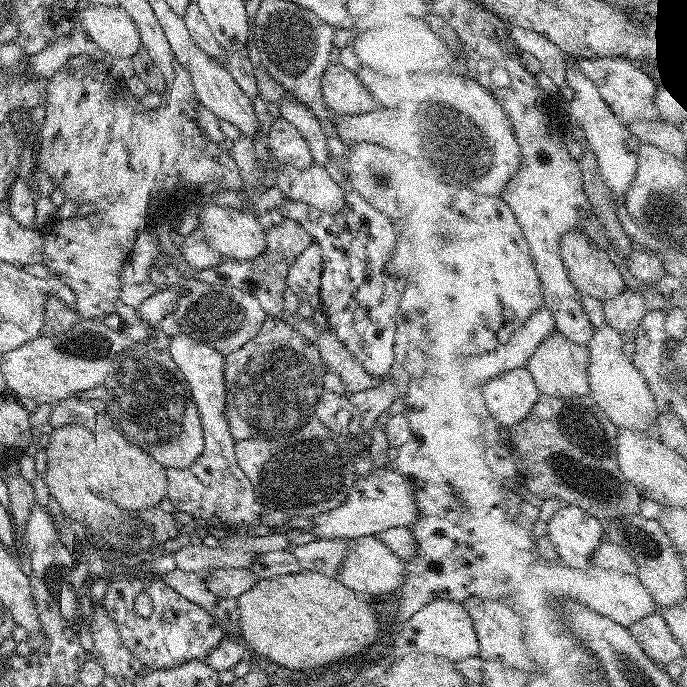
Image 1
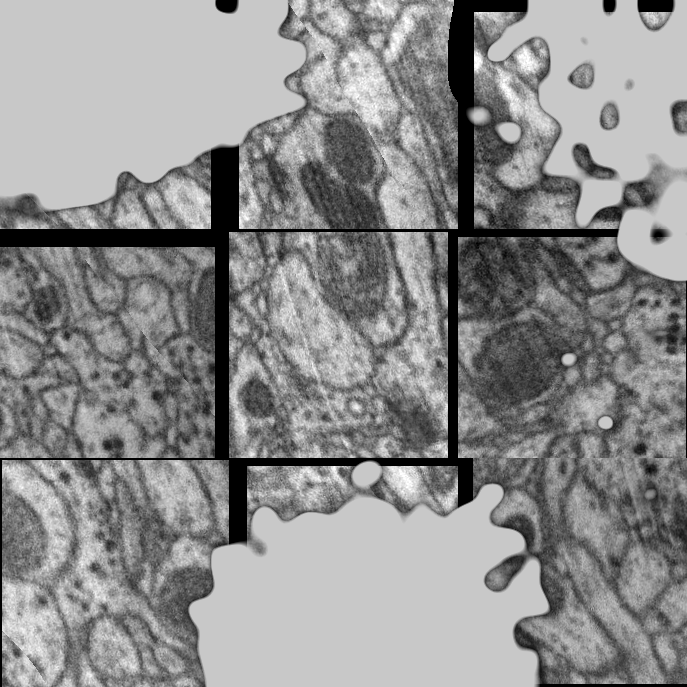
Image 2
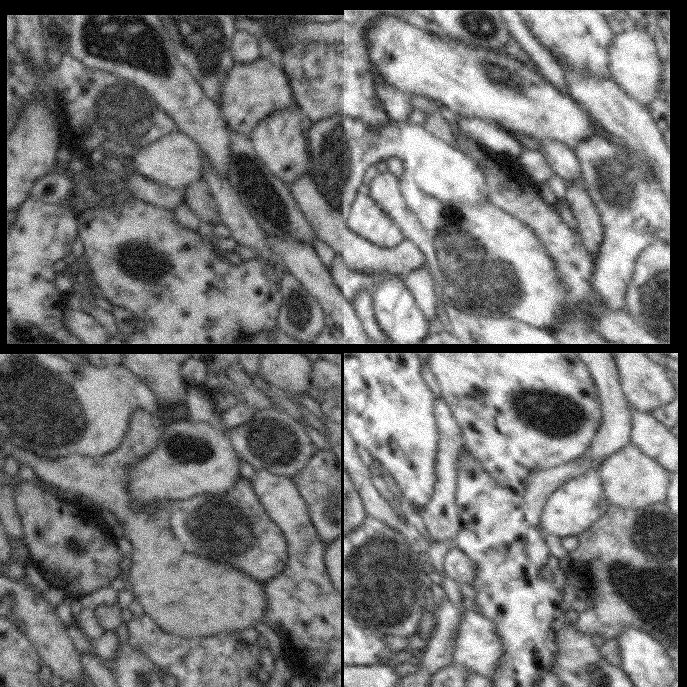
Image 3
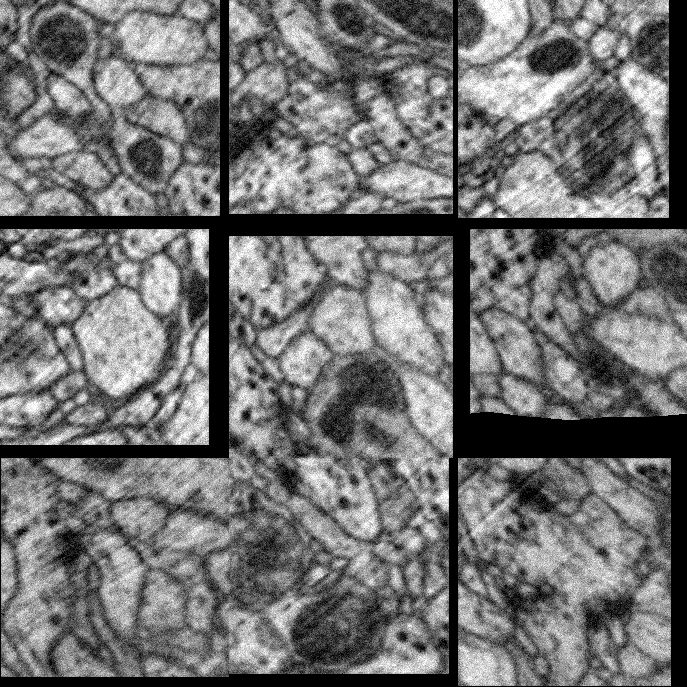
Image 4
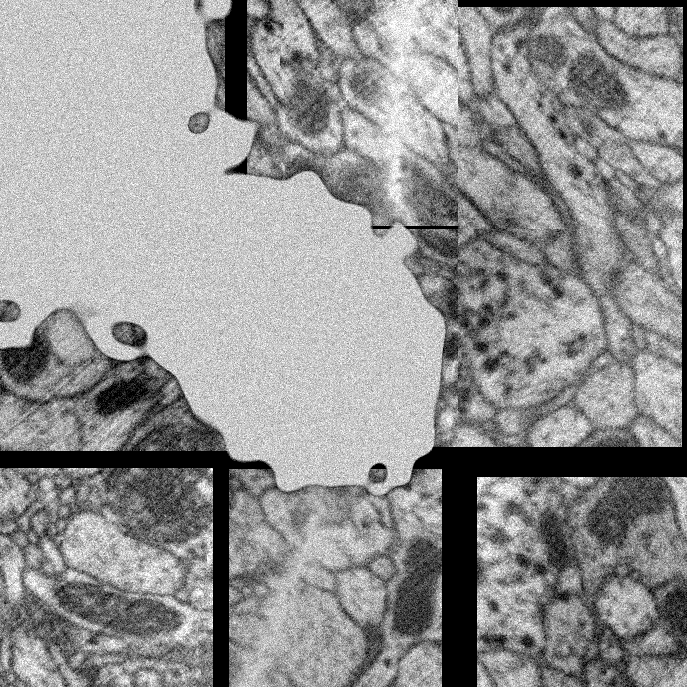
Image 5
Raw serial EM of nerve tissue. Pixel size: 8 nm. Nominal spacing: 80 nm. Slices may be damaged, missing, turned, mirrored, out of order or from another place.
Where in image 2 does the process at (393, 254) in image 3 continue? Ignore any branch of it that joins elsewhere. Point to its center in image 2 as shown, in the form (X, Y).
(129, 260)

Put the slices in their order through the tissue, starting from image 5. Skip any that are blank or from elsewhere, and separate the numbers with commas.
5, 4, 1, 2, 3

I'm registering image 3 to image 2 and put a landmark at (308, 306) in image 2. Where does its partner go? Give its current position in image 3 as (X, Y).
(176, 574)

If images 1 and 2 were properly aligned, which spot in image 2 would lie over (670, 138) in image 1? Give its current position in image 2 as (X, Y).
(209, 533)

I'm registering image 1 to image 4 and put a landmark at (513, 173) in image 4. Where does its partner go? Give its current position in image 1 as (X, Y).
(54, 452)

